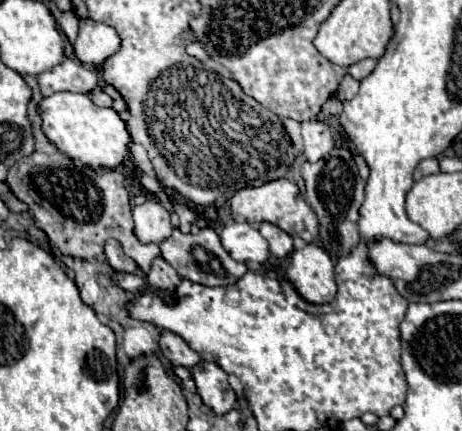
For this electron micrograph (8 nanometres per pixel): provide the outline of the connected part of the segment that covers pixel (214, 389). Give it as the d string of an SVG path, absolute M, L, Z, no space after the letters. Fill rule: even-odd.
M201 360L191 368L197 394L203 398L205 406L211 406L215 414L225 414L235 406L235 392L227 382L227 374L209 360Z

